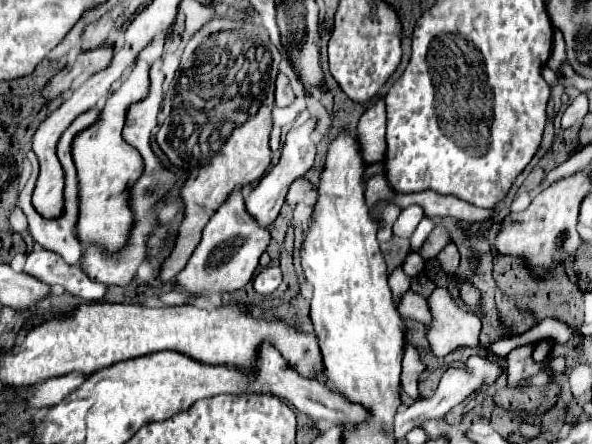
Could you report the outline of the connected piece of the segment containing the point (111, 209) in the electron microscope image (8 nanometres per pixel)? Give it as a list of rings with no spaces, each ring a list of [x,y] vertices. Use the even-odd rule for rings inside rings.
[[[139,56],[131,74],[121,82],[121,86],[101,108],[101,120],[91,128],[83,130],[73,140],[73,160],[77,166],[81,200],[77,234],[81,244],[97,244],[107,254],[119,254],[127,246],[135,222],[133,212],[129,208],[129,190],[141,178],[143,158],[133,146],[123,140],[121,130],[125,126],[125,116],[131,104],[147,96],[149,66],[151,62],[147,60],[147,56]]]

